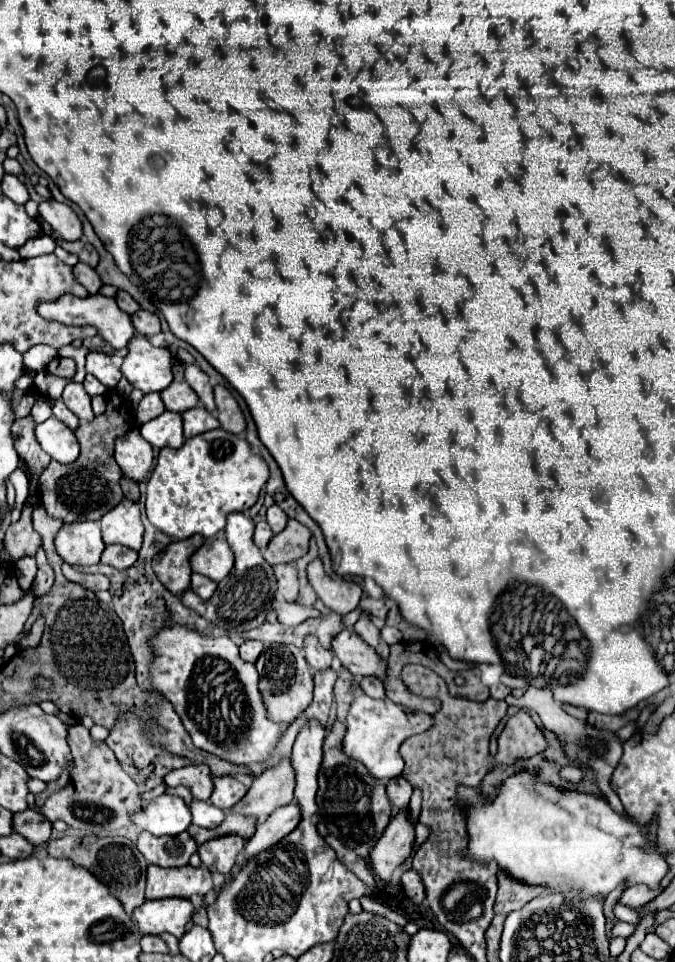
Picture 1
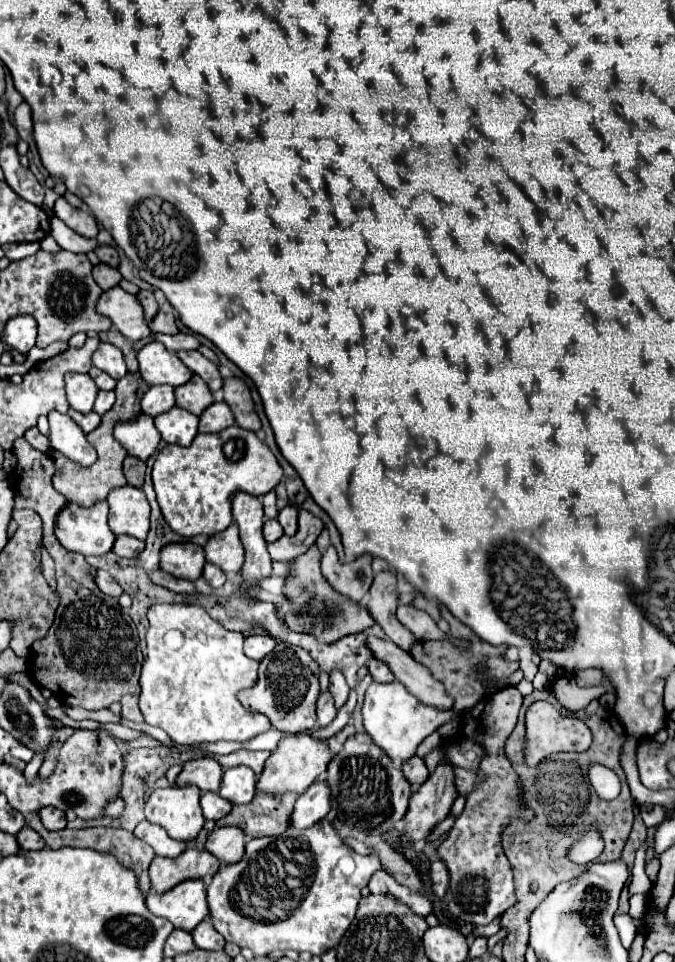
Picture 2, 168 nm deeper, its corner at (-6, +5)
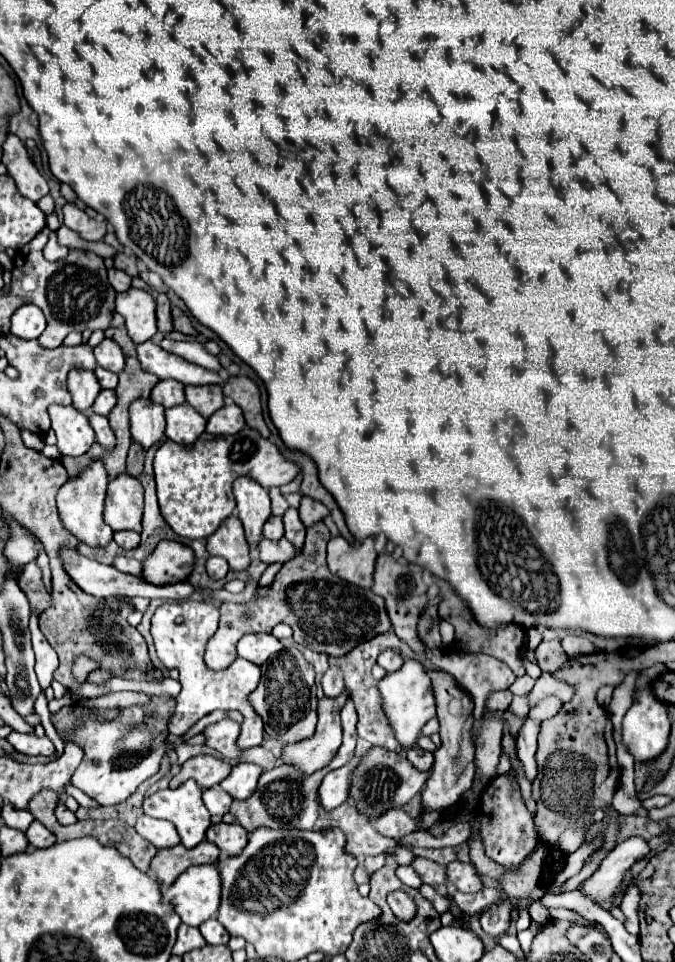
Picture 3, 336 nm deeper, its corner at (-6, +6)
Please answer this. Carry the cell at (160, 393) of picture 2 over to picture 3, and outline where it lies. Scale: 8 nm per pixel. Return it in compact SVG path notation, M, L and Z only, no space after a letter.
M172 378L170 380L160 380L154 386L150 400L162 404L164 408L172 408L172 406L178 406L178 404L184 404L186 402L184 384L178 382L178 380L172 380Z

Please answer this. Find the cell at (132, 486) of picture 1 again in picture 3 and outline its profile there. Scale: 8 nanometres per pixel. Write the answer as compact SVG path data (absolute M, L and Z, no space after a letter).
M132 442L130 452L128 452L128 460L126 460L126 472L130 472L132 476L140 476L142 464L144 464L144 448L138 442Z

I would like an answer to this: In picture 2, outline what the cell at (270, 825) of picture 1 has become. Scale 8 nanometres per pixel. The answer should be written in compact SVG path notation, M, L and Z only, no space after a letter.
M320 779L314 785L310 785L308 791L296 799L288 825L294 829L312 827L328 811L330 811L330 789L326 787L326 781Z

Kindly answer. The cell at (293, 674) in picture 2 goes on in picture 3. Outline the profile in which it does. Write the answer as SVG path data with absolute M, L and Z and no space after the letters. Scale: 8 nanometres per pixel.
M286 648L282 654L274 654L262 664L262 680L254 694L250 694L250 702L258 708L258 714L264 720L264 730L268 736L282 744L294 744L310 738L316 730L316 684L314 684L314 668L304 660L298 648Z

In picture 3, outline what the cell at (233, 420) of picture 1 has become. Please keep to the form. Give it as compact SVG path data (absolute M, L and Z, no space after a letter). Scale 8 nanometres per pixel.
M232 376L224 384L224 394L242 408L244 420L250 428L258 430L264 438L270 436L270 430L262 418L262 402L260 402L260 390L254 380L248 376Z

